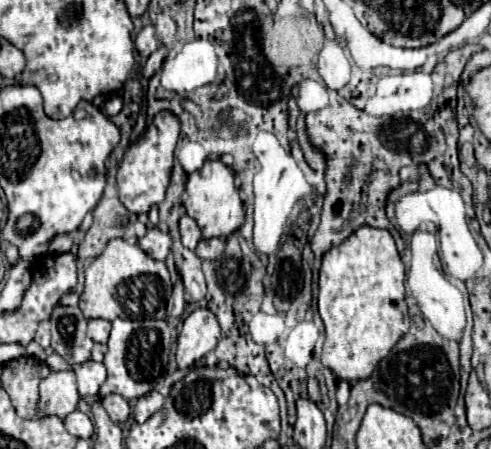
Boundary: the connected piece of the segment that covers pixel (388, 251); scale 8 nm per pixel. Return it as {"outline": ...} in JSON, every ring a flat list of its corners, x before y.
{"outline":[[370,225,356,229,356,233,348,237,348,241,342,241,340,245,334,245,328,253,324,253,318,285,318,313,326,329,322,363,330,367,340,379,368,379,378,361,390,353,390,349,398,343,398,339,408,331,410,325,408,305,404,301,404,265,392,235,386,229,372,229]]}

